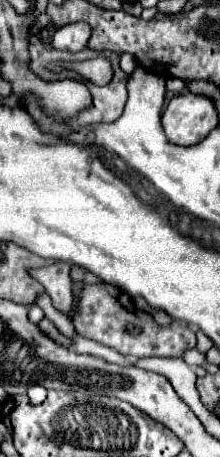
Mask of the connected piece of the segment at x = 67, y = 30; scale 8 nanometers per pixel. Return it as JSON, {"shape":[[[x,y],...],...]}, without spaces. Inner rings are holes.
{"shape":[[[68,23],[54,31],[52,45],[58,49],[76,53],[86,49],[90,35],[92,35],[92,27],[88,23]]]}

